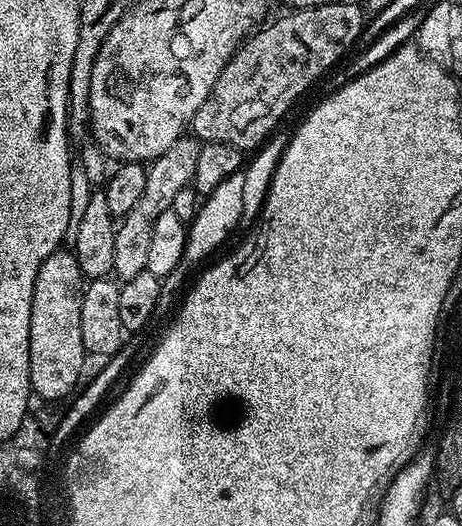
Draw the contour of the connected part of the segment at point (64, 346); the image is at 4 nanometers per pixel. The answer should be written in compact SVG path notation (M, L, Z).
M70 249L54 251L48 257L48 261L40 265L40 273L36 273L36 289L32 293L32 321L28 337L30 390L46 401L62 398L65 400L79 386L78 378L82 379L84 375L81 365L86 350L84 336L80 334L80 301L83 286L82 270L73 250Z

